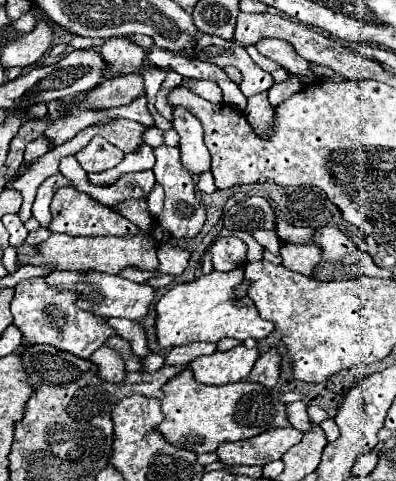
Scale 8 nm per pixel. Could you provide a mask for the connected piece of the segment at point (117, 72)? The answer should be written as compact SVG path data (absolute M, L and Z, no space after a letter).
M129 36L107 38L99 48L99 52L103 60L109 64L109 70L107 70L109 78L137 72L147 54L147 50L139 46L135 40L131 40Z

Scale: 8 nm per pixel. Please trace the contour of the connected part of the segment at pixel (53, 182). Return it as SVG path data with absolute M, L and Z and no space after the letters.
M55 174L55 176L47 178L47 180L39 186L39 190L37 190L37 198L35 198L35 202L33 202L33 218L35 218L43 228L47 228L51 222L51 196L53 196L53 192L55 192L59 186L71 186L71 182L69 182L65 176Z

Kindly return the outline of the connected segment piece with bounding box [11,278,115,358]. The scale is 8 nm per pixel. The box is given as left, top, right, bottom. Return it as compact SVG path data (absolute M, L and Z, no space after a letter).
M29 278L17 284L11 312L13 324L19 326L27 344L53 344L55 348L73 352L79 358L89 358L111 334L115 334L105 324L105 318L77 308L75 298L69 292L49 288L43 278Z

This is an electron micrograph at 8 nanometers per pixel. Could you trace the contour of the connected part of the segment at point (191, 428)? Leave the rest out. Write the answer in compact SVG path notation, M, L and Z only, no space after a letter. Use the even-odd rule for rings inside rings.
M183 368L169 384L163 388L161 398L161 412L163 422L157 426L157 432L161 432L163 440L169 440L169 444L179 448L189 448L191 452L205 454L215 452L217 446L225 440L245 440L253 438L269 428L279 426L293 426L301 432L307 432L311 426L311 420L305 412L305 402L291 402L287 404L287 416L285 418L285 404L277 400L277 388L269 390L255 382L235 382L225 386L205 386L195 382L189 368Z

